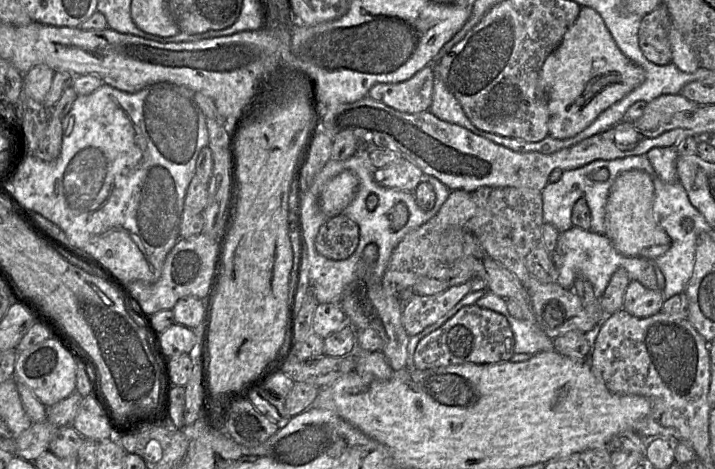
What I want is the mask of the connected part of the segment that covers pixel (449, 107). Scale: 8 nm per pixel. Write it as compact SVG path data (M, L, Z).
M436 63L431 64L431 66L433 66L434 69L434 87L433 99L428 111L443 121L456 124L482 137L482 134L479 133L479 129L470 122L458 100L441 80L436 68Z

